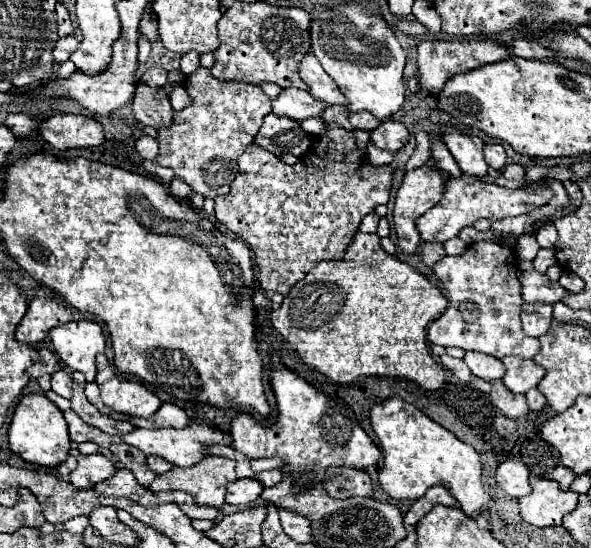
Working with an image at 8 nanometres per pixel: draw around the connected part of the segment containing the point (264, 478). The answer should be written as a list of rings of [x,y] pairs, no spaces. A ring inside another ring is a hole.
[[[271,469],[271,471],[261,471],[255,475],[263,487],[271,487],[271,485],[277,485],[281,479],[283,479],[283,471],[281,469]]]

